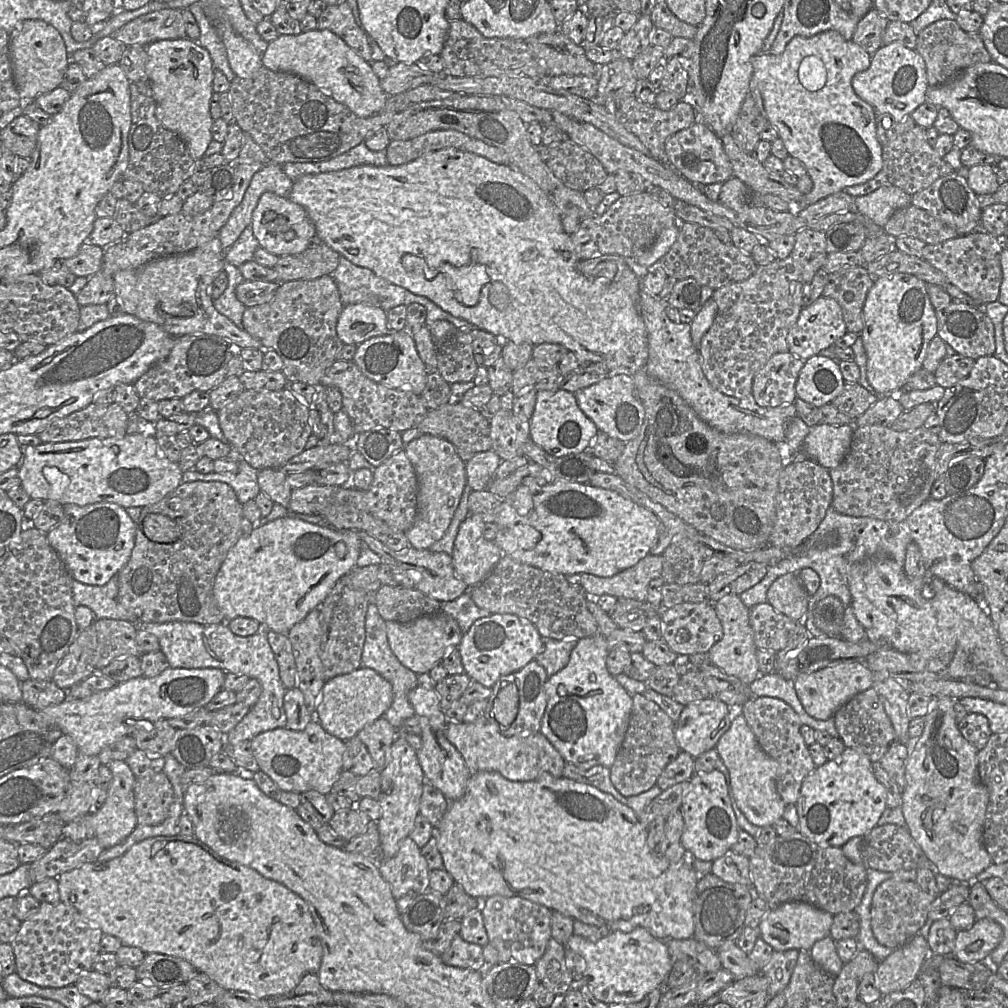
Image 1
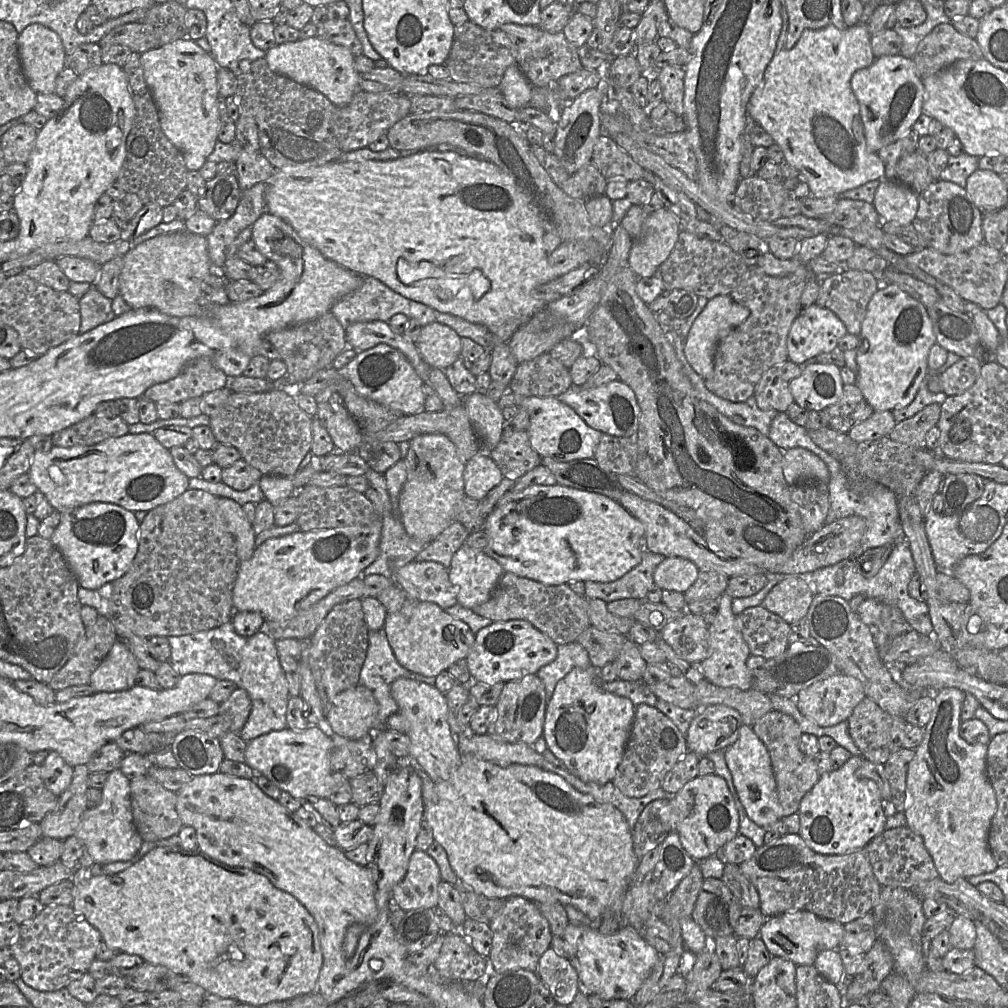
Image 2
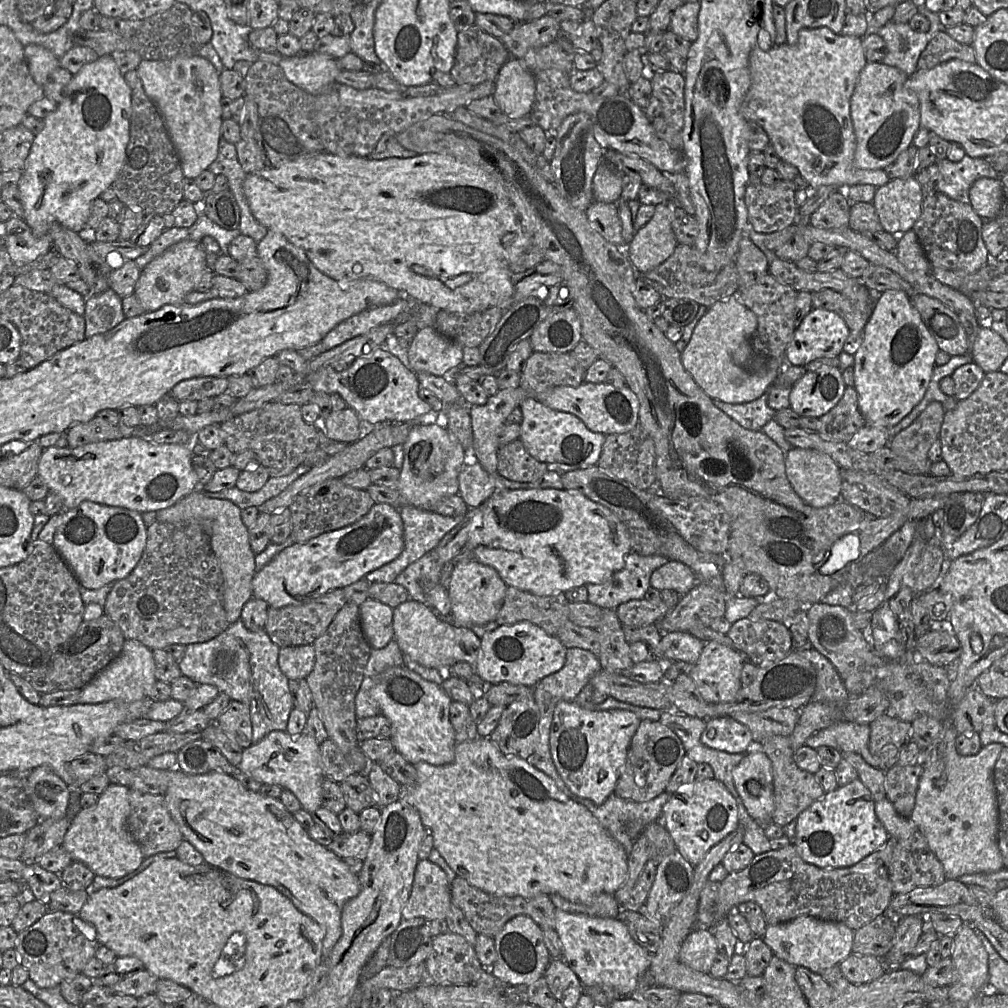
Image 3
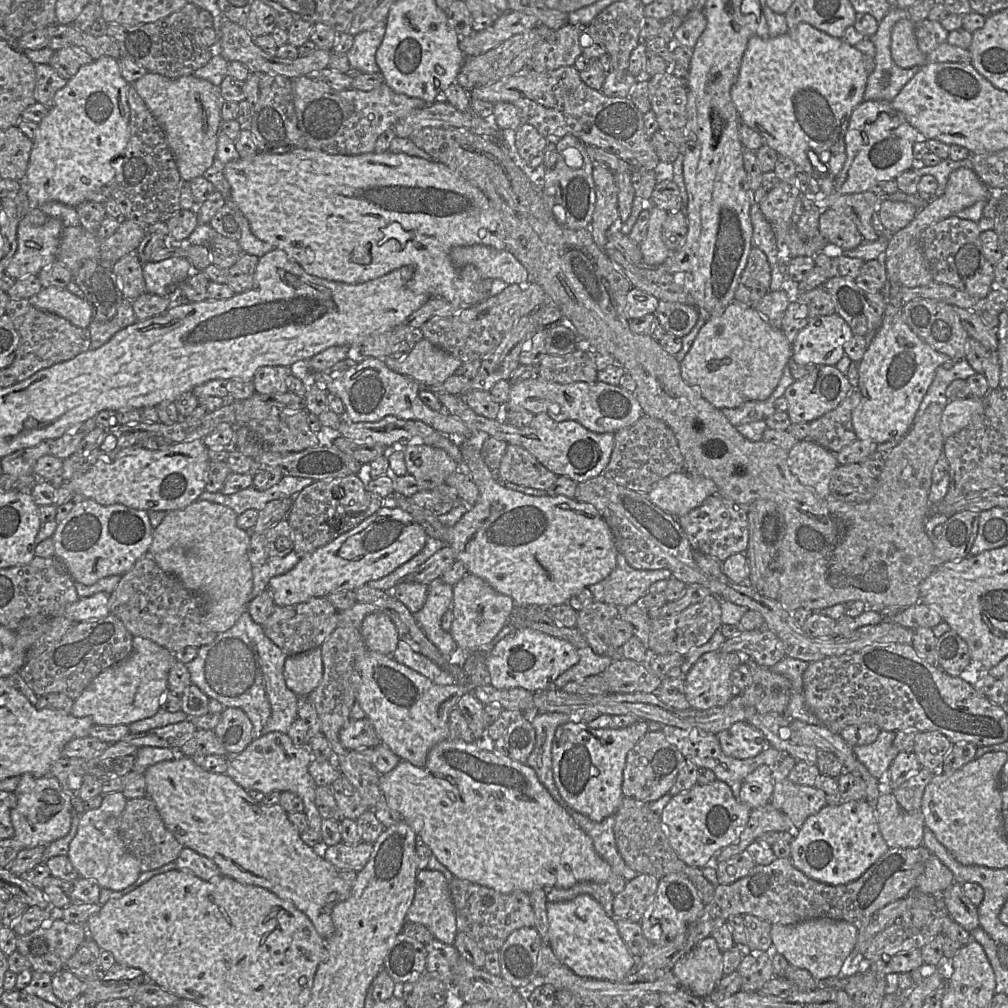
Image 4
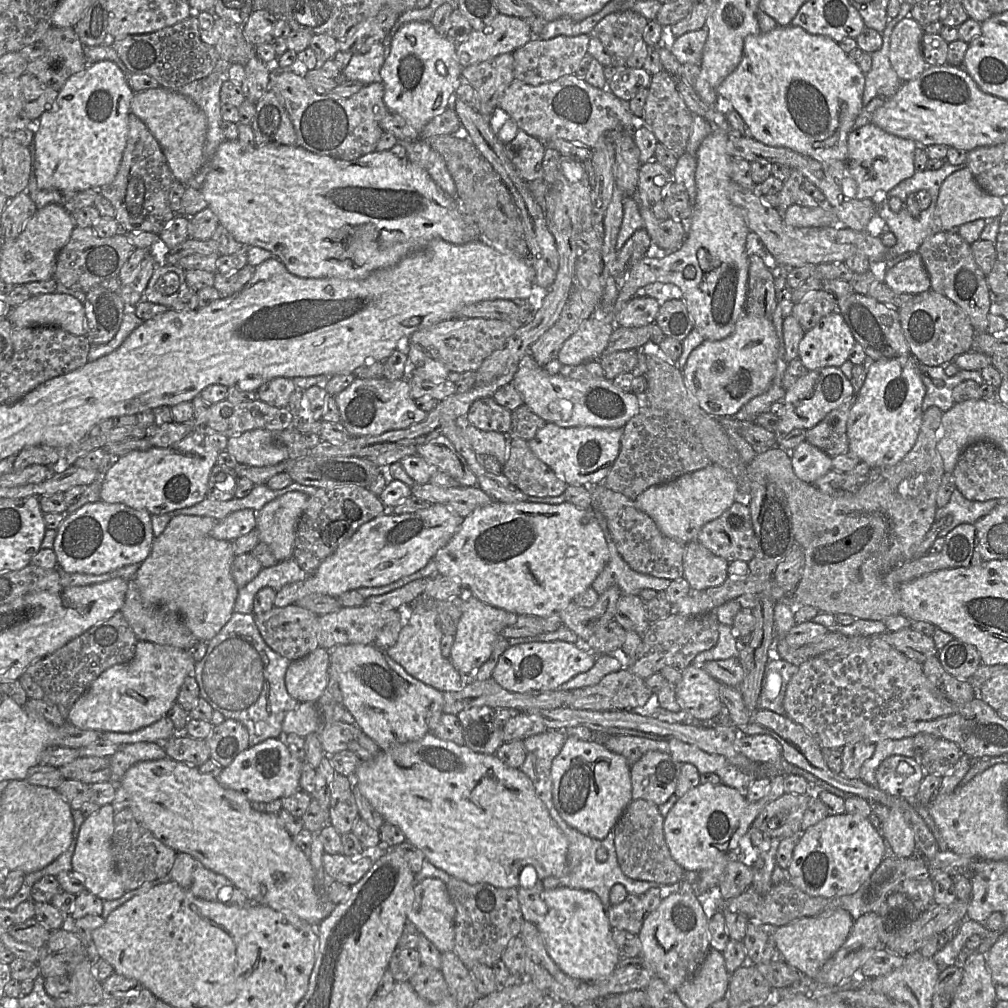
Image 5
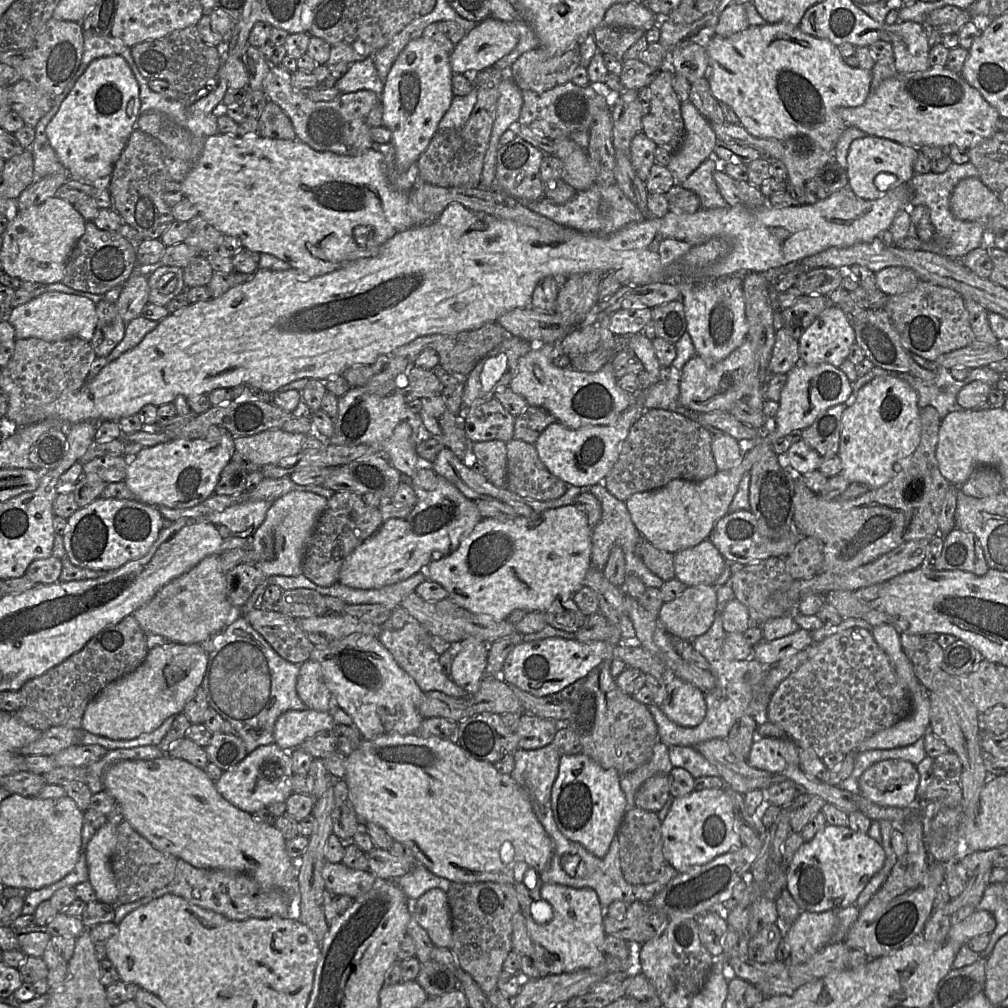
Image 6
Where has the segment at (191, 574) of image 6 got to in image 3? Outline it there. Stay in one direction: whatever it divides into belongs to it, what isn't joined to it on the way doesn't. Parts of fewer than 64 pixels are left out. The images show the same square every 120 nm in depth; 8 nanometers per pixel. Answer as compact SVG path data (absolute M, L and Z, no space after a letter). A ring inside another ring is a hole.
M193 491L173 506L157 511L156 521L169 524L198 523L210 539L211 549L218 560L222 575L222 603L229 624L236 622L241 611L253 598L252 579L255 575L255 554L250 547L249 529L241 519L241 509L230 500L210 498Z

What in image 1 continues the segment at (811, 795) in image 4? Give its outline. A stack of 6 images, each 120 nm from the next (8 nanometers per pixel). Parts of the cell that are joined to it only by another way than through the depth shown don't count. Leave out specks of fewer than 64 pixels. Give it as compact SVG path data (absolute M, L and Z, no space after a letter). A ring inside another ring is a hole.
M768 696L751 697L742 705L743 715L762 750L778 763L776 788L785 804L796 804L803 780L816 767L801 735L801 720L785 701Z

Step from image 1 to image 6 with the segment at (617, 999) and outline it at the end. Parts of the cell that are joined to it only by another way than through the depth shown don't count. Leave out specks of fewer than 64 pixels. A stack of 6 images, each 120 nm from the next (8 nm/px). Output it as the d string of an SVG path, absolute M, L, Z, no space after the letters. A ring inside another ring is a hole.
M543 883L540 898L551 906L552 918L547 923L539 923L531 914L523 915L535 948L536 967L540 977L601 966L606 960L603 952L606 937L603 924L605 911L596 892L592 888Z

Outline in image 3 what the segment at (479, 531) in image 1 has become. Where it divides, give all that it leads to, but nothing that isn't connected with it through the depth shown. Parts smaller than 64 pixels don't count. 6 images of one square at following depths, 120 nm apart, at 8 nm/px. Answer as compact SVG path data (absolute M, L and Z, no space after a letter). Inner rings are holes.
M476 559L456 563L450 577L448 594L451 614L457 620L458 626L482 625L494 621L503 604L507 587L499 573L491 566L482 564Z

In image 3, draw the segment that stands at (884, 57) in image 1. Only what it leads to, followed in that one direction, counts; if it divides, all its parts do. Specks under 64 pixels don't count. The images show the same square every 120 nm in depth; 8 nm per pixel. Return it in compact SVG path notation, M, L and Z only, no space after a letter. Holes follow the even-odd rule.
M872 62L860 72L850 102L850 113L856 138L854 164L859 169L885 169L912 144L920 125L920 103L917 94L907 87L907 76L900 69Z

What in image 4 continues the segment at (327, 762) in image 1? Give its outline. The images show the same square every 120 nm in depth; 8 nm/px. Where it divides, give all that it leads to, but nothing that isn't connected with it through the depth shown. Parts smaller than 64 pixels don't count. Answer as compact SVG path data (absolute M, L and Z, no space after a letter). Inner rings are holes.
M274 731L253 740L238 755L227 756L226 775L246 791L255 790L263 794L287 791L299 796L304 804L303 812L306 814L309 828L321 834L322 817L315 804L317 786L308 771L311 761L313 757L307 746L298 747L287 734Z

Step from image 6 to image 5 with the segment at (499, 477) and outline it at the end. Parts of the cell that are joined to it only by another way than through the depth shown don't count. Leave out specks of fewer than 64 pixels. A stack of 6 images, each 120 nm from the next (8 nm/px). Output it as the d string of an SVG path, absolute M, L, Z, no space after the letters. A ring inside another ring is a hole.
M465 421L464 432L477 454L491 454L497 458L502 466L504 465L509 455L508 434L484 431L465 423Z

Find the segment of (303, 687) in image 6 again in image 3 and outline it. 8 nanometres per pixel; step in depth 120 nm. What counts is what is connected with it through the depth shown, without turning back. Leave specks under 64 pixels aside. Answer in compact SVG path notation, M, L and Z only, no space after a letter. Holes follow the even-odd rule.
M312 644L281 647L278 663L288 679L306 679L315 664L315 649Z

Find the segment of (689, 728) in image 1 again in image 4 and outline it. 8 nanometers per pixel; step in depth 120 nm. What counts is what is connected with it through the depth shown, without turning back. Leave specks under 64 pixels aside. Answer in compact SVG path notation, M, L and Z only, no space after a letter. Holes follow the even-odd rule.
M745 721L734 723L729 729L716 734L724 754L737 759L747 759L758 755L771 745L764 734Z

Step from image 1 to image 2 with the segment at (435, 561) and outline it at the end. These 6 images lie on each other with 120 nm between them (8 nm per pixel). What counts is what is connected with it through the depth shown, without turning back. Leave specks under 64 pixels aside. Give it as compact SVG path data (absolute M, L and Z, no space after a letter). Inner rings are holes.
M413 560L394 571L393 581L412 597L435 603L442 609L457 603L449 569L438 562Z

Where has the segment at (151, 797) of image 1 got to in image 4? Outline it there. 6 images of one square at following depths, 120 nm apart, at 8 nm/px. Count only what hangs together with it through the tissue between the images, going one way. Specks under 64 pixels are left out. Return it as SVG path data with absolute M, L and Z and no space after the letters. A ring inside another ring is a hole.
M148 797L127 801L120 818L119 836L127 851L140 863L140 870L147 872L174 862L183 846L166 828L155 803Z

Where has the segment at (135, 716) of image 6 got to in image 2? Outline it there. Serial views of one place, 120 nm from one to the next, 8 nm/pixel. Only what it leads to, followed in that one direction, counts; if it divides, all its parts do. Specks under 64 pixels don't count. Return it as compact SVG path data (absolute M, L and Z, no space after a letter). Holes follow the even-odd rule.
M118 639L90 677L94 692L124 691L136 685L140 666L127 644Z

